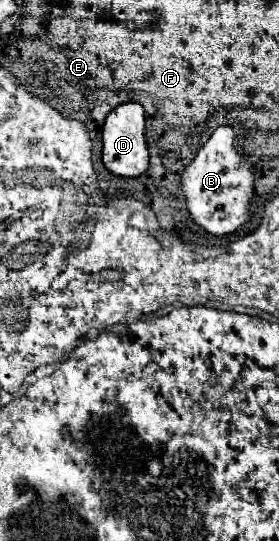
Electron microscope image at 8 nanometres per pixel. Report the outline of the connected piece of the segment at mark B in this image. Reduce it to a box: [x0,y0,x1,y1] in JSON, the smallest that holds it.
[181,125,255,235]

